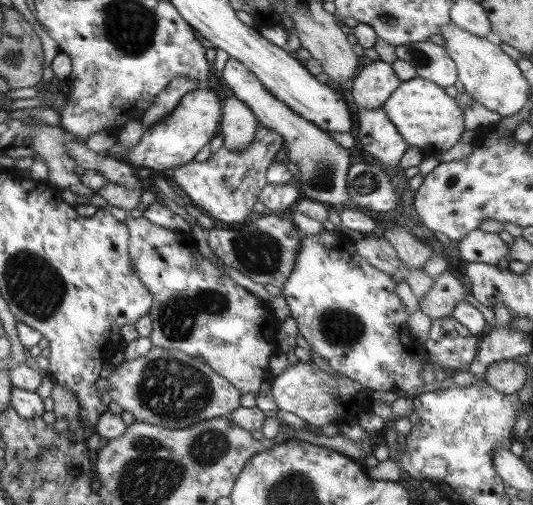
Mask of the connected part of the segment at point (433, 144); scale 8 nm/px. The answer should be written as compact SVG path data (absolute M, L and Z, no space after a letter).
M416 76L414 79L403 81L388 96L386 103L383 105L384 111L388 114L390 121L396 126L400 135L406 140L409 146L420 147L426 158L439 159L453 145L460 141L460 135L465 131L464 112L457 106L456 100L446 94L443 87L428 81L427 79Z

